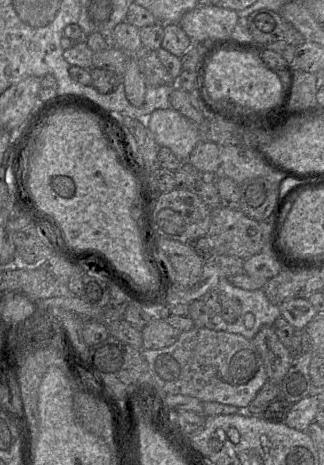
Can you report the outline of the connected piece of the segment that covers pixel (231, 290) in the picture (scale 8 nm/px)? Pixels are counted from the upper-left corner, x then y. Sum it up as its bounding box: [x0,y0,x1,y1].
[217,277,281,340]

